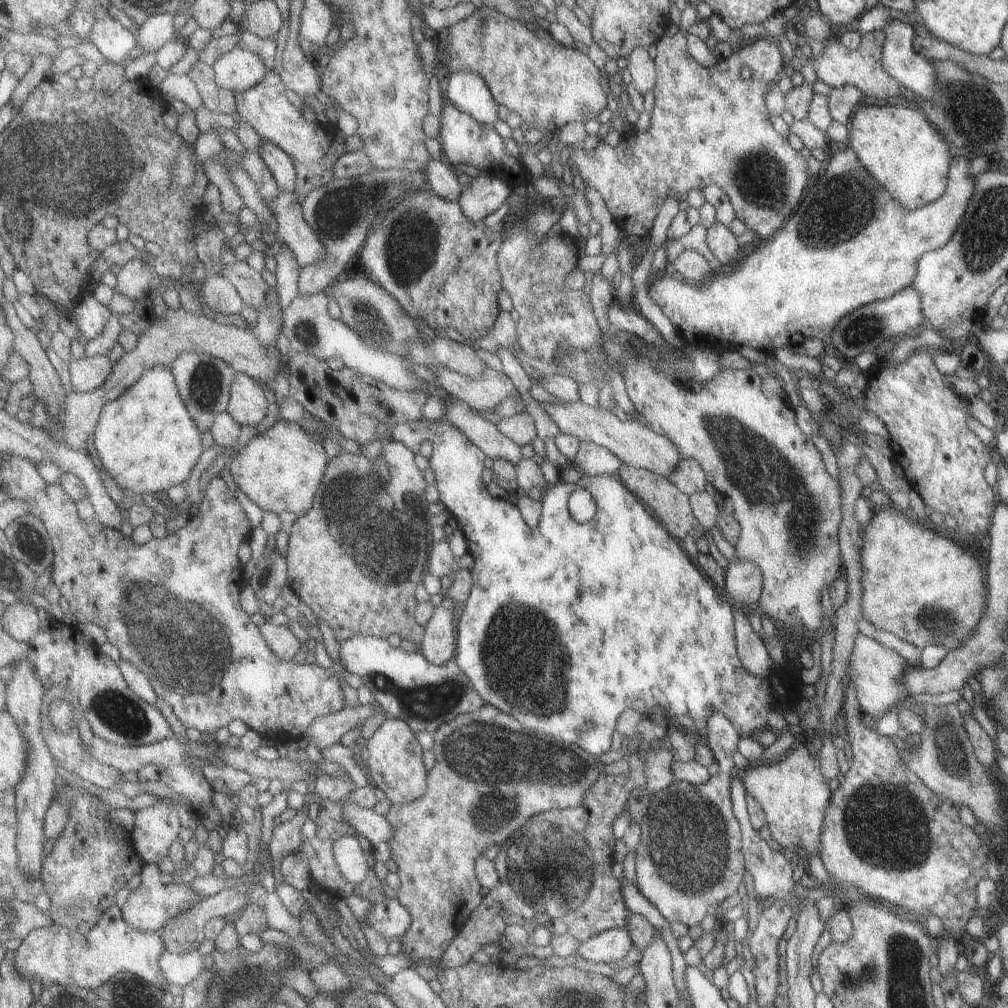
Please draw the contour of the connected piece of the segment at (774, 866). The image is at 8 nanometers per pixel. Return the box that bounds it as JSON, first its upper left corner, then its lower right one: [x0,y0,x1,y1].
[729,773,799,912]

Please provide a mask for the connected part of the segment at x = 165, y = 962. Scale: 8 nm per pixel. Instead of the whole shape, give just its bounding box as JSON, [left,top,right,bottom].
[160,951,205,991]

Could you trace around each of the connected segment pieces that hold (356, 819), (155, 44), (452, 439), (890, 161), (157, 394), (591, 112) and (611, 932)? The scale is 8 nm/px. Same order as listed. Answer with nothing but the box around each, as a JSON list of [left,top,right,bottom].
[[344,800,394,844],[137,12,179,55],[393,418,803,755],[846,105,953,210],[90,365,203,498],[448,7,607,133],[576,927,634,965]]

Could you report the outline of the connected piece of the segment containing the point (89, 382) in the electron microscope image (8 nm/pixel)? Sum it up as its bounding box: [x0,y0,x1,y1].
[68,355,114,393]

